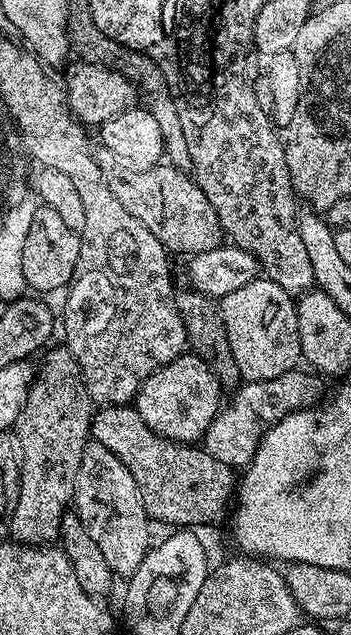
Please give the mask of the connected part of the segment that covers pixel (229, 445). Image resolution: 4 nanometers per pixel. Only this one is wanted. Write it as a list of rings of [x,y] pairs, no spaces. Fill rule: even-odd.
[[[297,367],[286,371],[286,375],[278,375],[278,379],[249,381],[241,384],[229,396],[233,396],[229,401],[227,398],[219,415],[204,432],[203,449],[210,455],[214,455],[214,459],[218,459],[220,463],[233,467],[247,467],[267,429],[286,419],[286,415],[299,409],[309,408],[321,396],[319,395],[321,378],[311,372],[303,373],[302,370],[303,368]]]

